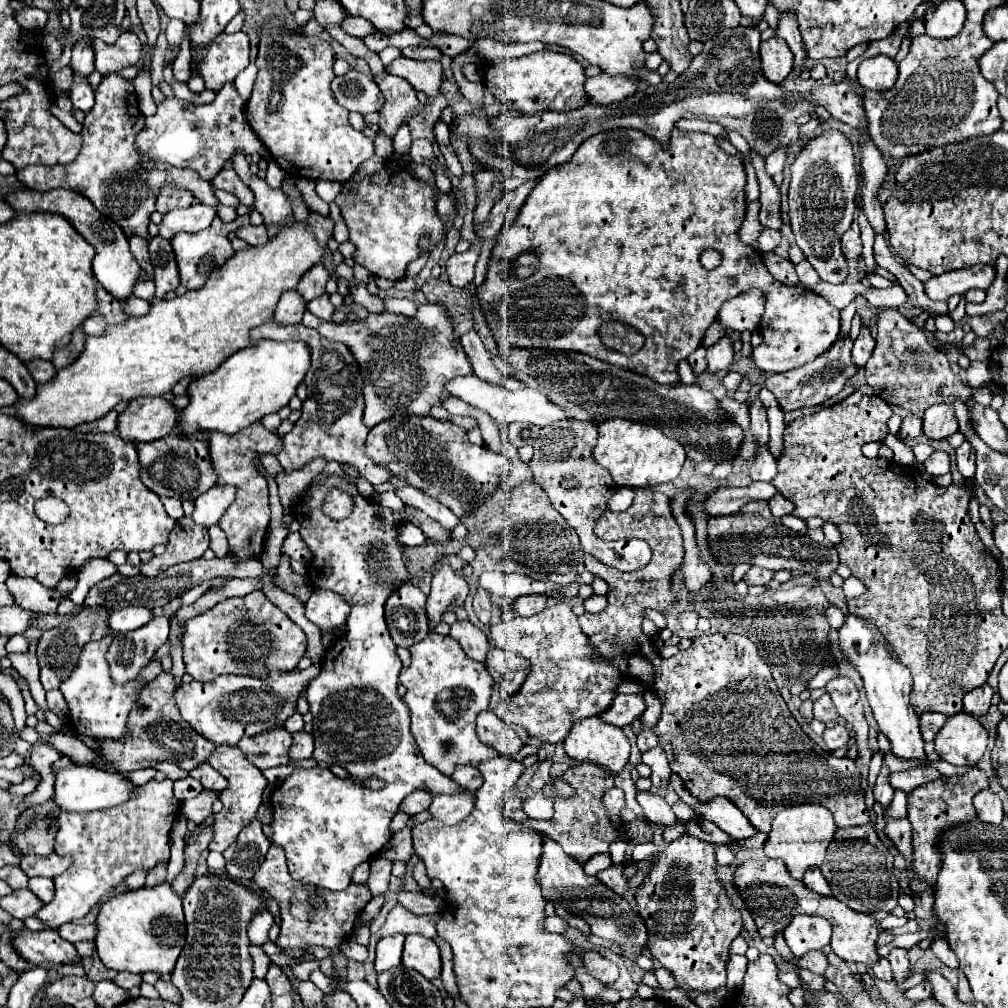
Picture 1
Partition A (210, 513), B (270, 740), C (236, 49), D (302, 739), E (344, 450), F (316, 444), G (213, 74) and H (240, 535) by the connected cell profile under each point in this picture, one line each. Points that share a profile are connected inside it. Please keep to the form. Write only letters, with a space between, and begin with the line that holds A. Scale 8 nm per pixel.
A
B
C G
D
E F
H

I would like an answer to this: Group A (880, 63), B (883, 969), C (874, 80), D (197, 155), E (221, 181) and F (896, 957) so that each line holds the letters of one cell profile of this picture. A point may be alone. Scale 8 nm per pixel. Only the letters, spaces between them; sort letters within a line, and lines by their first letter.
A C
B
D
E
F

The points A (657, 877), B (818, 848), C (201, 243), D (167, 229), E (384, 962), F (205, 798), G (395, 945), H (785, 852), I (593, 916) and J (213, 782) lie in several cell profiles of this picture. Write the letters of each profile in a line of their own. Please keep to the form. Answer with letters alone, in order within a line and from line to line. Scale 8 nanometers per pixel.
A
B H
C
D
E G
F
I
J

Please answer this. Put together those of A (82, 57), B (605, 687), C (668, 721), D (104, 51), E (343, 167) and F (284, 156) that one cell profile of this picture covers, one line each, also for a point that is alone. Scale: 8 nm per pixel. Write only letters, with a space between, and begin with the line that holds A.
A
B
C
D
E F

